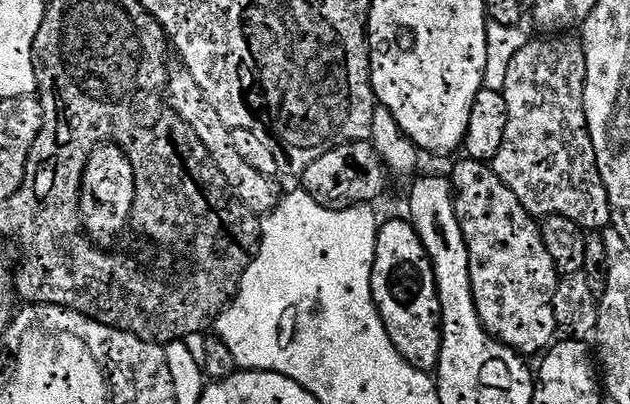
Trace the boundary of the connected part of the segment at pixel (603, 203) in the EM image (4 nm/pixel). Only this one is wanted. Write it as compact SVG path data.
M539 37L532 38L525 47L513 57L509 62L508 73L505 76L505 85L502 91L505 103L508 105L508 125L505 130L505 137L501 143L501 149L493 160L495 172L513 189L513 193L523 203L523 208L536 217L546 217L548 215L561 215L569 217L577 226L586 229L588 232L602 232L612 226L611 222L611 202L607 196L605 185L601 181L601 173L597 169L597 153L593 149L591 140L591 130L587 124L587 114L585 113L585 85L587 84L587 61L585 59L585 49L578 38L571 37Z

